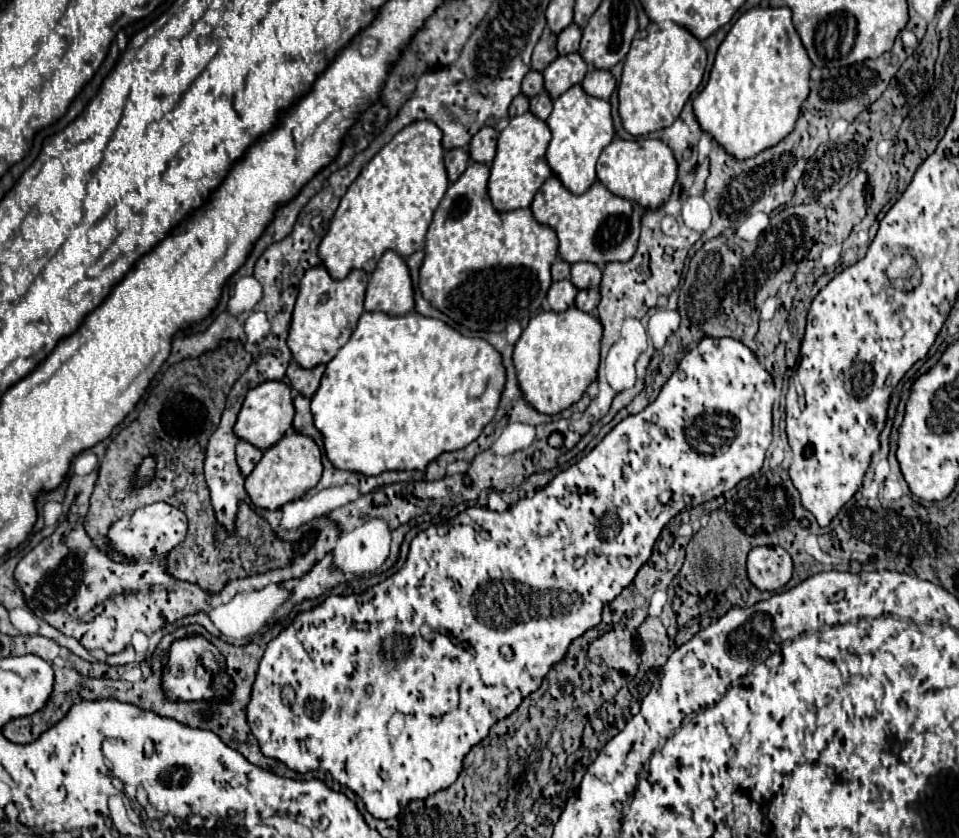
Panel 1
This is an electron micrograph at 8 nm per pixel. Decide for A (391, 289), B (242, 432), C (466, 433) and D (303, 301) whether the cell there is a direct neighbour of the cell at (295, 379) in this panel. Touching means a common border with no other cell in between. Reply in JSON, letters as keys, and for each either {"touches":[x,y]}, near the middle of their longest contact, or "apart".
{"A":"apart","B":{"touches":[289,386]},"C":{"touches":[319,383]},"D":{"touches":[307,368]}}

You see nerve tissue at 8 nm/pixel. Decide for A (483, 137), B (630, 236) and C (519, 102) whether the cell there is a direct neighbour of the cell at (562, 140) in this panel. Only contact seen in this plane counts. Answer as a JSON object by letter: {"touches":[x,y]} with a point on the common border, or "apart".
{"A":"apart","B":{"touches":[569,190]},"C":"apart"}

